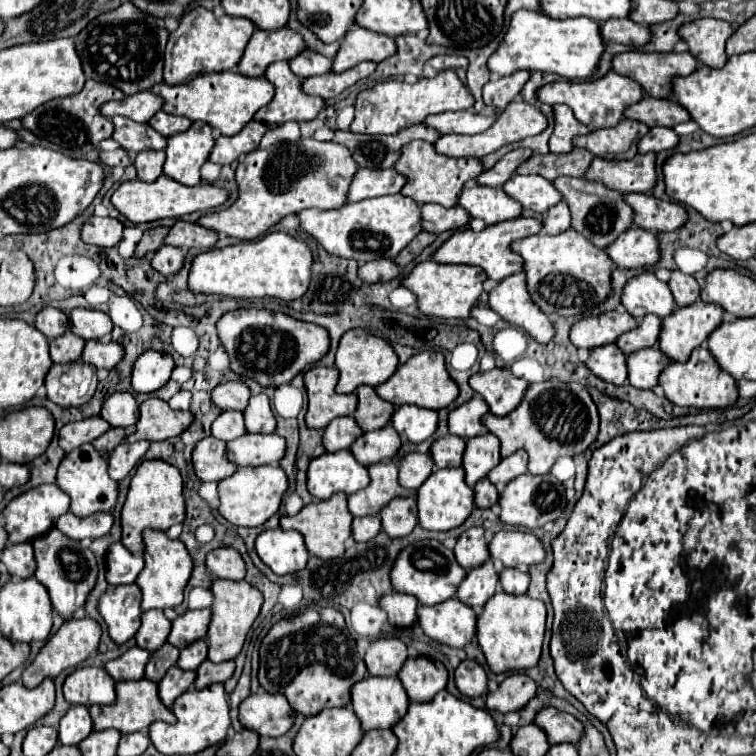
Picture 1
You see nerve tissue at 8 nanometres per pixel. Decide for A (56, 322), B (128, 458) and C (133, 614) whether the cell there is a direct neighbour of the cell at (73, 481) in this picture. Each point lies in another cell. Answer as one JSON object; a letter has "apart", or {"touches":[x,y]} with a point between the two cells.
{"A":"apart","B":{"touches":[108,472]},"C":"apart"}

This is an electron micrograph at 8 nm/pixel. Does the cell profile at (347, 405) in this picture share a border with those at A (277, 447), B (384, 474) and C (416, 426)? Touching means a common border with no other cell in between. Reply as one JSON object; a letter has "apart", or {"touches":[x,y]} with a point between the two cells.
{"A":"apart","B":"apart","C":"apart"}

